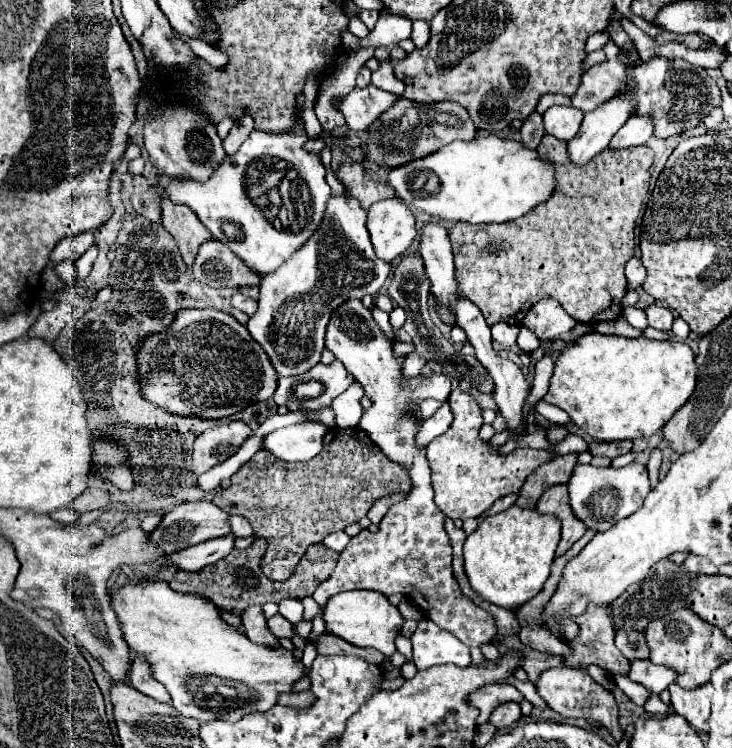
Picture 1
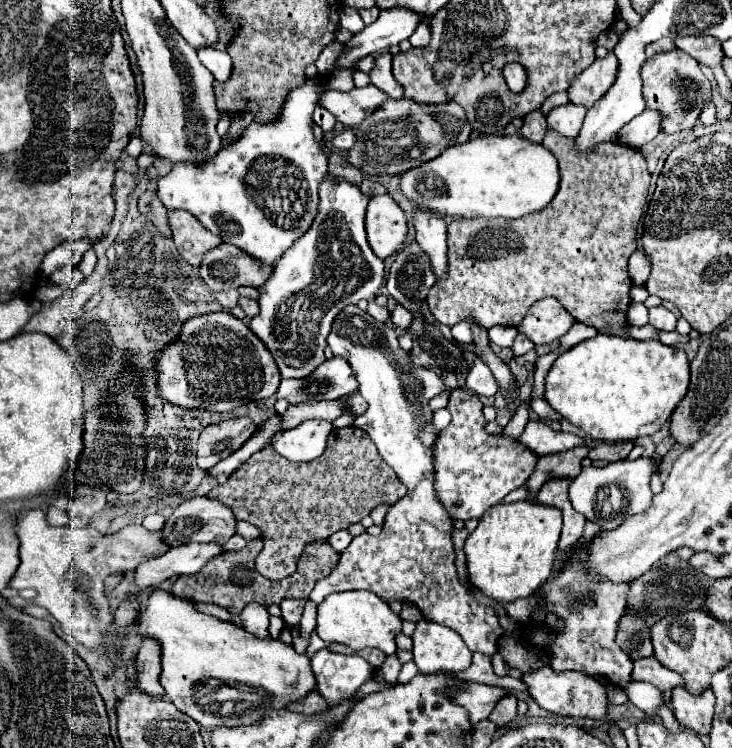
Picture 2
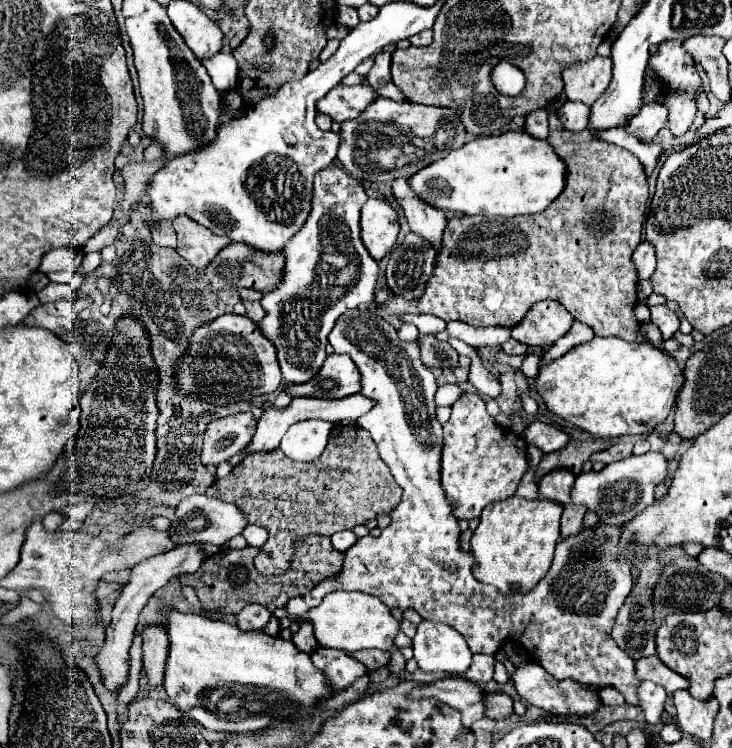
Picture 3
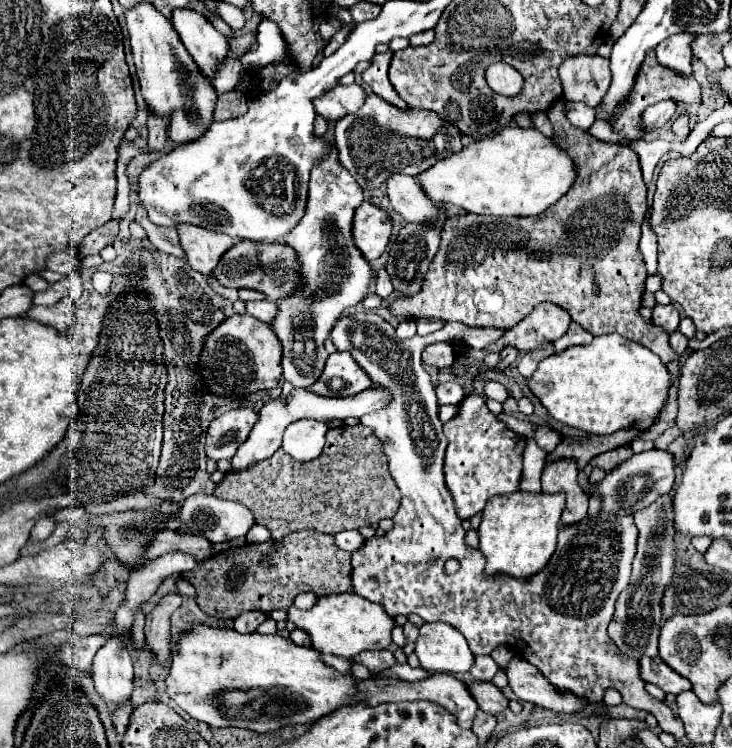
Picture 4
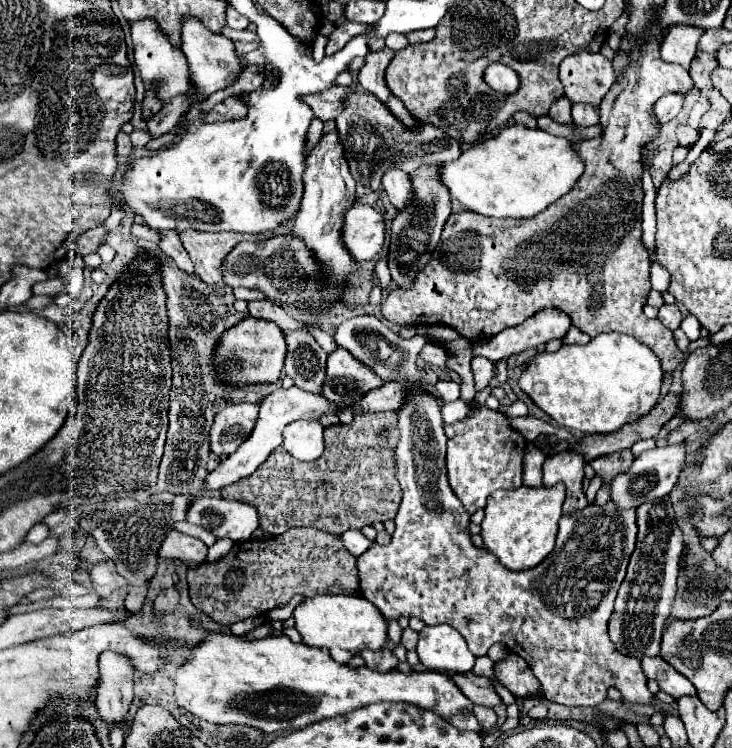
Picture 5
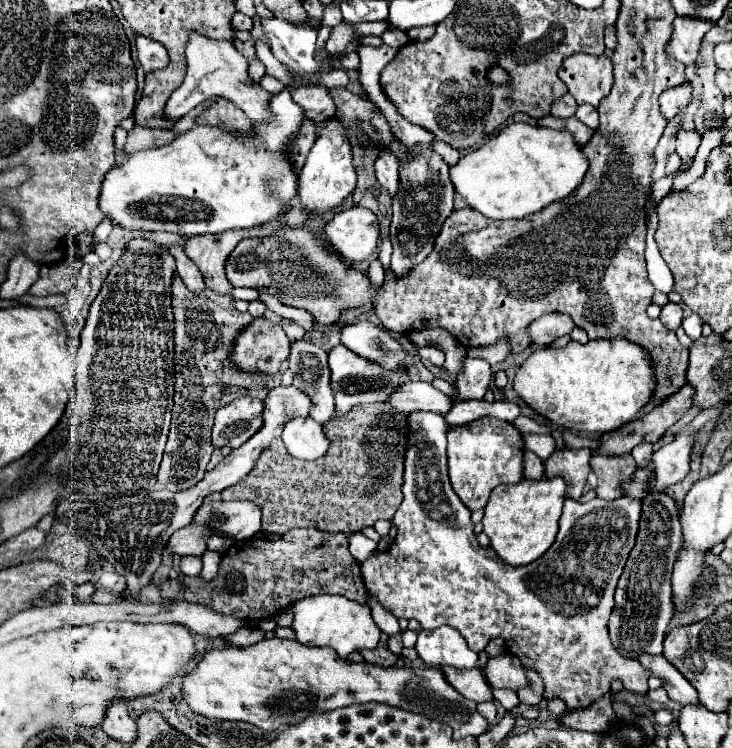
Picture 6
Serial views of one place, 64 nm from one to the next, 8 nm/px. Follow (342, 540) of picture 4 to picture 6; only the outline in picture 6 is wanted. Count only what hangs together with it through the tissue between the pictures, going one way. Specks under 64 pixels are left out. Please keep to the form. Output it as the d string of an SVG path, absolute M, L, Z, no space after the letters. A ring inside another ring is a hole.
M352 532L348 534L348 542L350 542L350 554L358 560L358 562L364 562L374 550L376 550L376 542L368 540L362 532Z

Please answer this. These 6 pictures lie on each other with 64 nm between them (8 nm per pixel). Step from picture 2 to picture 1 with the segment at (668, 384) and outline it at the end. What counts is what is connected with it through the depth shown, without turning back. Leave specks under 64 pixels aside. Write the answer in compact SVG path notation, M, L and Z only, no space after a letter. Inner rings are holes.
M586 332L570 348L564 348L550 380L550 390L544 396L548 404L554 404L568 412L572 422L600 442L648 438L658 432L694 394L698 380L696 356L688 344L678 340L648 340L604 336L598 332Z

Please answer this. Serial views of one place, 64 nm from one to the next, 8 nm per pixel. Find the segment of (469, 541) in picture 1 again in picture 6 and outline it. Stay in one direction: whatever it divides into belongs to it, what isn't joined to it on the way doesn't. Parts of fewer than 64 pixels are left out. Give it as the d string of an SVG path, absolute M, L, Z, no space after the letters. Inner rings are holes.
M564 478L522 480L520 484L500 484L492 490L484 508L484 534L490 538L492 550L510 566L526 566L538 560L558 534L558 520L564 504Z

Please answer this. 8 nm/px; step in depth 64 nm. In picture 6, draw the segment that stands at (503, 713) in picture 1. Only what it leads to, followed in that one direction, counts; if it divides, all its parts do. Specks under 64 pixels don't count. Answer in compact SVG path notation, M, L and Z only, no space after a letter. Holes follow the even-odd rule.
M442 668L446 680L468 700L472 702L492 702L492 686L486 682L484 674L478 668L472 670L456 670L456 668Z

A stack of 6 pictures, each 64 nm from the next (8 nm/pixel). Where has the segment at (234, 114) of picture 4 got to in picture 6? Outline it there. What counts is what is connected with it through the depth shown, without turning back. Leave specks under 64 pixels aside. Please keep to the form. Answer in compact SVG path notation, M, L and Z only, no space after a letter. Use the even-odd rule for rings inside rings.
M220 98L202 116L198 116L196 122L214 124L214 126L222 126L222 128L244 128L244 132L248 132L248 128L252 128L250 118L240 108L236 108L236 104L232 104L230 100L224 100L224 98Z

